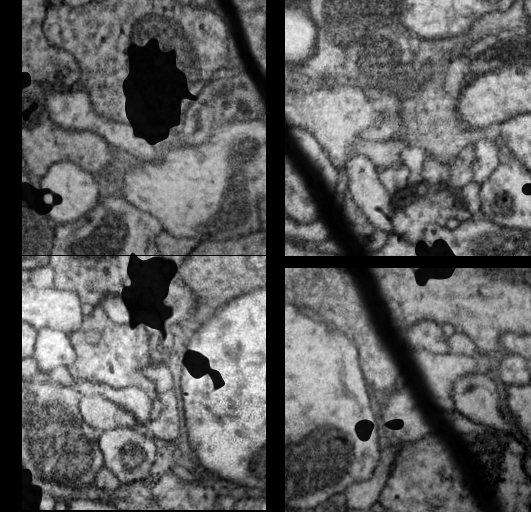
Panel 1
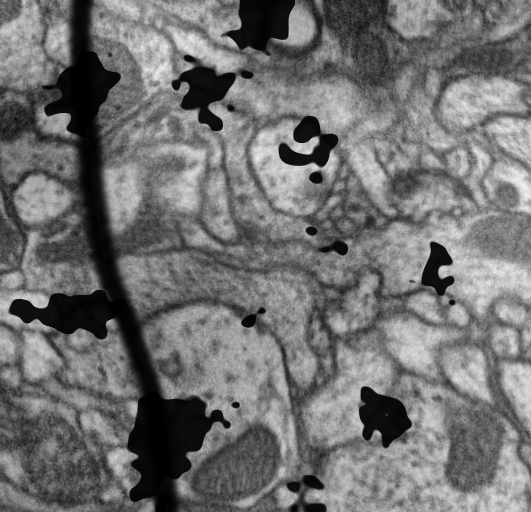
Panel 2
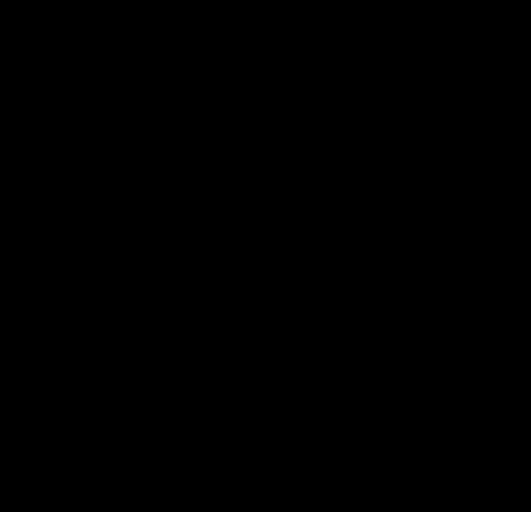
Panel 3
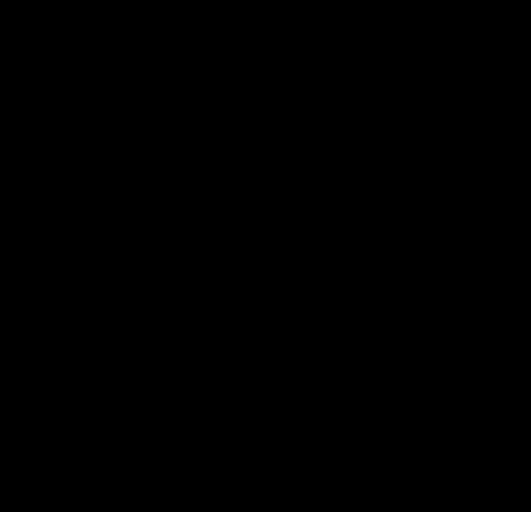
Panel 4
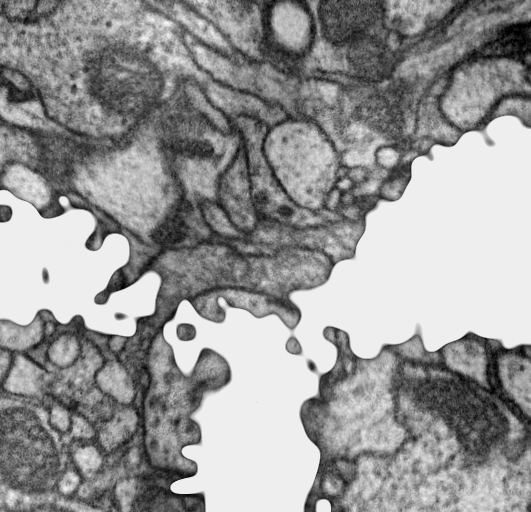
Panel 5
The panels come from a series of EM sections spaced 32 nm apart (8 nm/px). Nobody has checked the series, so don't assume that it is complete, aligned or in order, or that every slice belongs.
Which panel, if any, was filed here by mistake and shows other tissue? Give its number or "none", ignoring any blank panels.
none

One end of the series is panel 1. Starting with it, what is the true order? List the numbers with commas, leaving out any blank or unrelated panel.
1, 2, 5

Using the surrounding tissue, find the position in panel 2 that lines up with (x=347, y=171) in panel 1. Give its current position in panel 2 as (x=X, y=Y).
(x=350, y=159)

